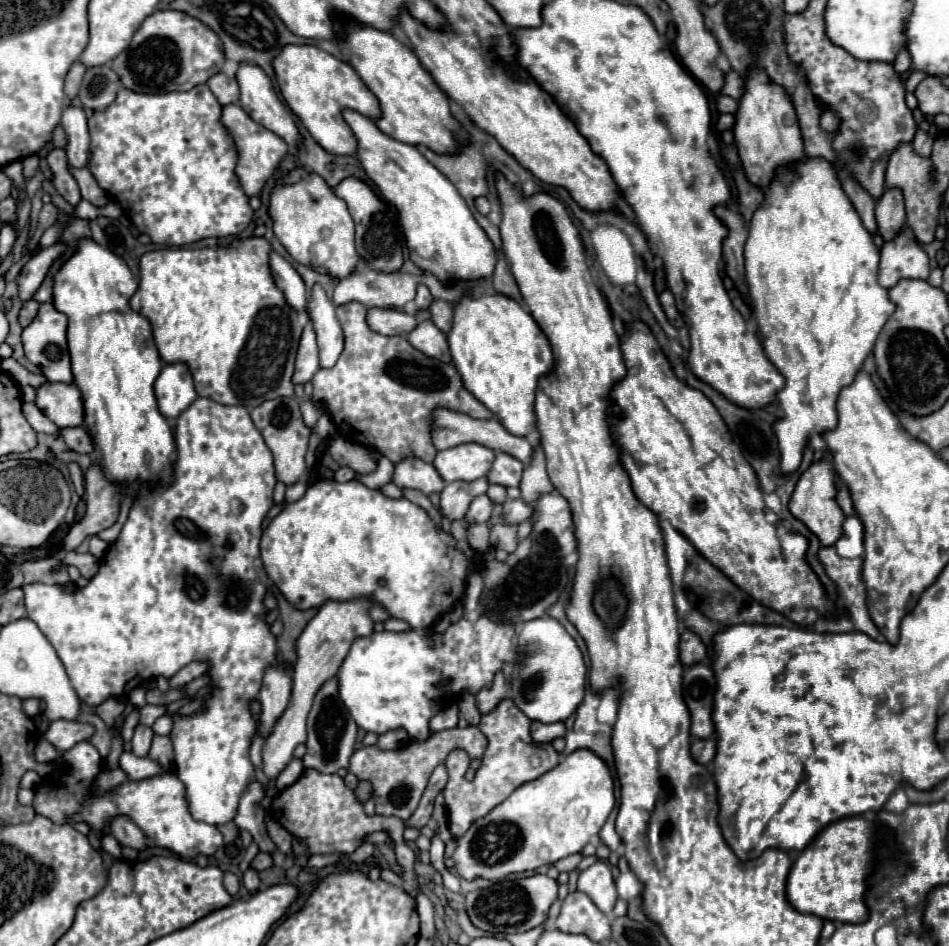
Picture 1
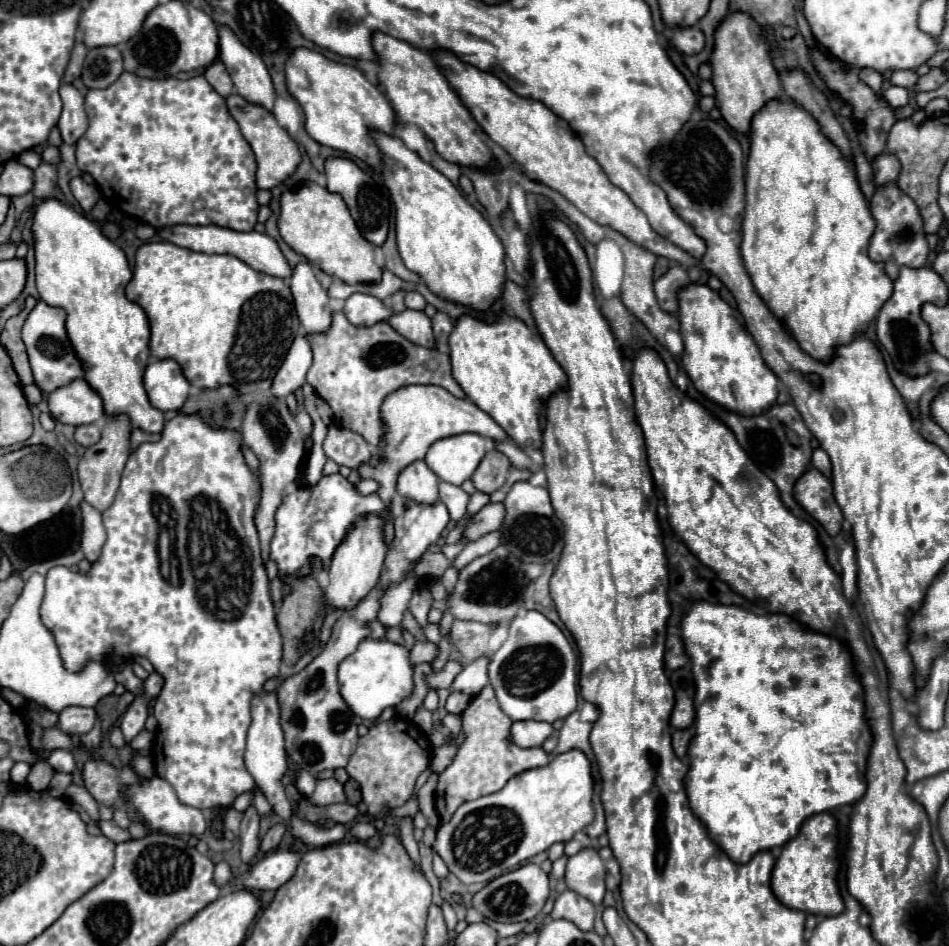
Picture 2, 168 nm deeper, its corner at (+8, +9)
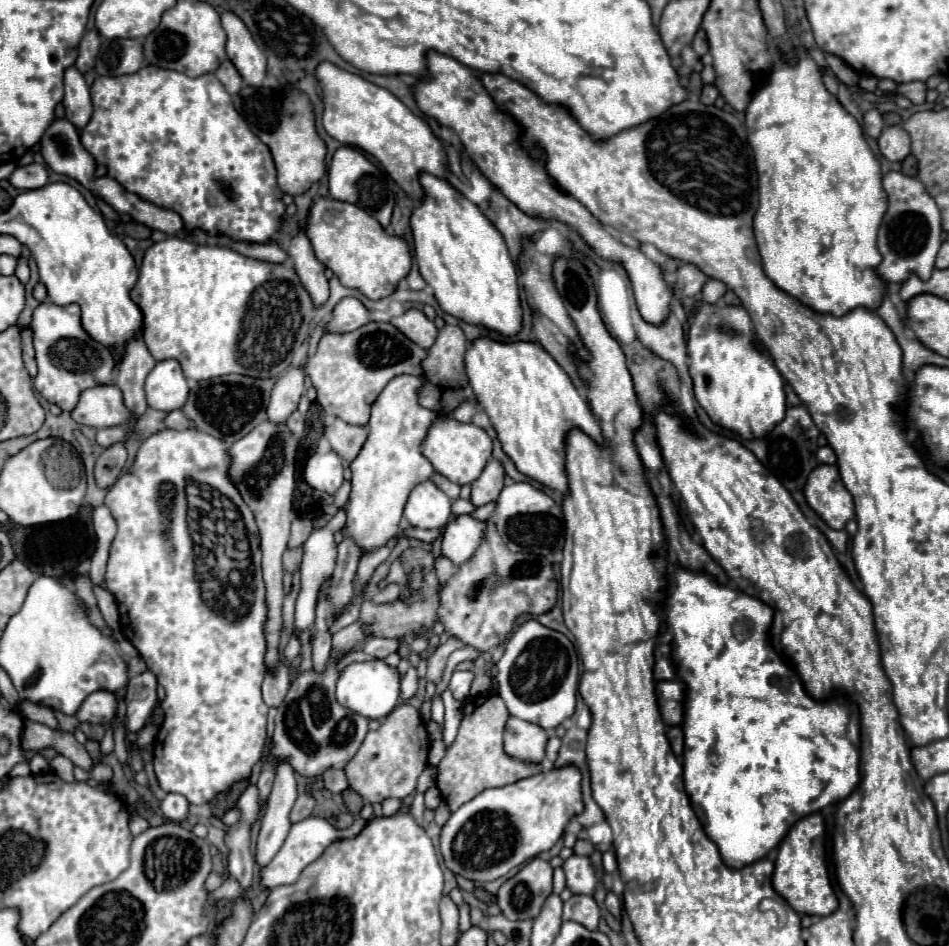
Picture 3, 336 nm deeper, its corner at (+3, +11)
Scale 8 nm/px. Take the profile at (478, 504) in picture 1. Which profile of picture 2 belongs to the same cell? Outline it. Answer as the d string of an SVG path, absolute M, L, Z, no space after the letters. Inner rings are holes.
M442 482L440 484L440 500L446 504L446 508L450 512L450 518L454 522L458 522L462 516L466 516L466 508L468 508L470 496L460 486Z

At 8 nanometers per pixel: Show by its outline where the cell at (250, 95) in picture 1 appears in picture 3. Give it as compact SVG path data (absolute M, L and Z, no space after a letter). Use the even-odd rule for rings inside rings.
M223 12L221 22L227 32L227 58L235 64L247 84L261 86L267 72L267 58L263 58L263 52L255 46L251 32L237 14Z

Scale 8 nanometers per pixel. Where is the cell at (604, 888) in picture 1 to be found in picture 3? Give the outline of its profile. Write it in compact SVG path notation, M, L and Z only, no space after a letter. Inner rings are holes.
M573 854L571 858L565 860L563 870L565 870L565 878L567 878L567 888L573 894L593 894L599 880L597 880L595 868L587 856Z

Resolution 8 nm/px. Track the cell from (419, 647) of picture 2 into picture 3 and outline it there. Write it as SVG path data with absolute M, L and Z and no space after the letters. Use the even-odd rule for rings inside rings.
M411 666L401 682L401 698L409 700L417 692L417 686L419 686L419 676L417 676L417 670Z

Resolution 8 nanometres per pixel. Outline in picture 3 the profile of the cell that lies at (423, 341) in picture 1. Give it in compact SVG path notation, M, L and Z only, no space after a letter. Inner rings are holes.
M407 310L405 314L391 318L391 324L401 330L407 338L411 338L411 342L415 342L417 346L423 346L425 350L433 346L435 338L437 338L437 328L431 320L427 320L427 316L421 310Z

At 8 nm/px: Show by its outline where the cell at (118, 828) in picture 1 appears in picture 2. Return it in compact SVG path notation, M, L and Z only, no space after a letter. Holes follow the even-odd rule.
M88 760L84 764L82 774L86 790L94 796L96 802L108 808L116 806L116 802L120 800L122 786L136 784L140 780L136 772L132 772L132 768L114 768L106 760Z

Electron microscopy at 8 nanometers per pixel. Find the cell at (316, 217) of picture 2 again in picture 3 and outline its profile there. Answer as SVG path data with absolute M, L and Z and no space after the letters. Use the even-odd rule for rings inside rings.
M319 198L311 206L307 236L317 260L335 272L343 286L363 292L371 300L387 298L411 270L411 250L403 236L389 234L365 210L349 202Z

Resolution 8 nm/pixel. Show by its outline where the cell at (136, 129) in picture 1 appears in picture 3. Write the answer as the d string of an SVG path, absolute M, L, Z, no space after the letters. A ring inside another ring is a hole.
M143 66L135 74L119 78L99 76L91 86L91 98L93 116L81 130L81 142L97 164L105 164L109 176L129 192L161 208L175 210L187 232L203 230L211 236L229 236L235 242L267 244L281 230L285 202L277 186L271 152L249 130L233 106L231 94L227 94L215 74L189 78L175 70Z

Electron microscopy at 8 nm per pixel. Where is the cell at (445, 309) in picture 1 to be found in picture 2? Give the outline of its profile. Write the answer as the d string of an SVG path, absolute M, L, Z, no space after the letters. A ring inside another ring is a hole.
M436 312L432 318L432 328L434 328L434 336L438 340L438 344L446 344L448 342L448 334L454 326L454 320L446 314L446 312Z

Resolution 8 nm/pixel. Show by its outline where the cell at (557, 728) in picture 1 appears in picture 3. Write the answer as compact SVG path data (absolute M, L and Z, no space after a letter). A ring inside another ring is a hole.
M511 716L505 726L505 750L511 758L519 758L523 762L541 762L545 758L545 742L549 734L521 718Z

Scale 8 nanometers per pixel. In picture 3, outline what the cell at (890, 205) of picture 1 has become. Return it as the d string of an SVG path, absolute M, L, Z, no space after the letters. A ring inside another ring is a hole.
M887 126L879 136L879 150L891 162L901 162L911 152L909 134L901 126Z

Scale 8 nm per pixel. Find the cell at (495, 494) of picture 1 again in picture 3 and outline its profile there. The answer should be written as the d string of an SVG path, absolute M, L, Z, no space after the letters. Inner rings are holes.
M457 498L455 502L451 502L451 512L455 516L461 516L461 514L471 514L475 510L475 506L469 502L469 500L463 500L463 498Z

